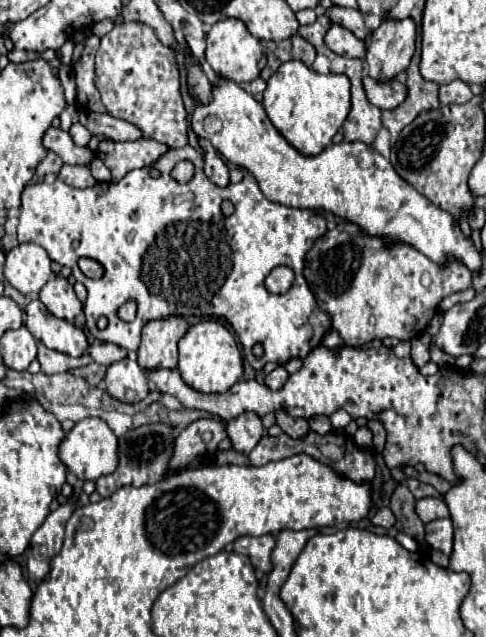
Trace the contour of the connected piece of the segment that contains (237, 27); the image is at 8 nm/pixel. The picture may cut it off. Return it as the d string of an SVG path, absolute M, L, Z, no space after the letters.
M226 18L216 22L210 32L206 34L206 62L212 66L212 70L236 84L240 82L252 82L260 76L260 60L264 58L264 46L262 42L248 32L242 20Z

